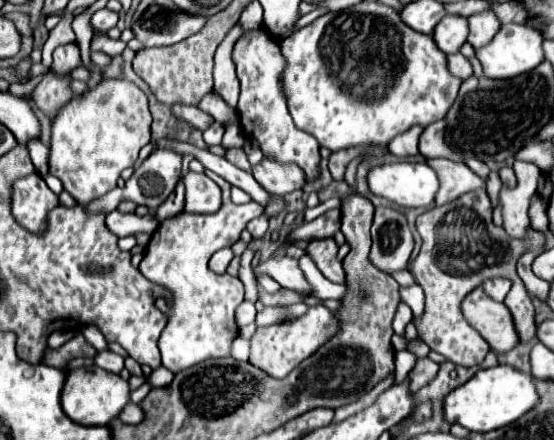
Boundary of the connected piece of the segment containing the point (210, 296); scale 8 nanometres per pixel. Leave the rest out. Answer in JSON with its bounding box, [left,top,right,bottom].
[139,171,263,373]

